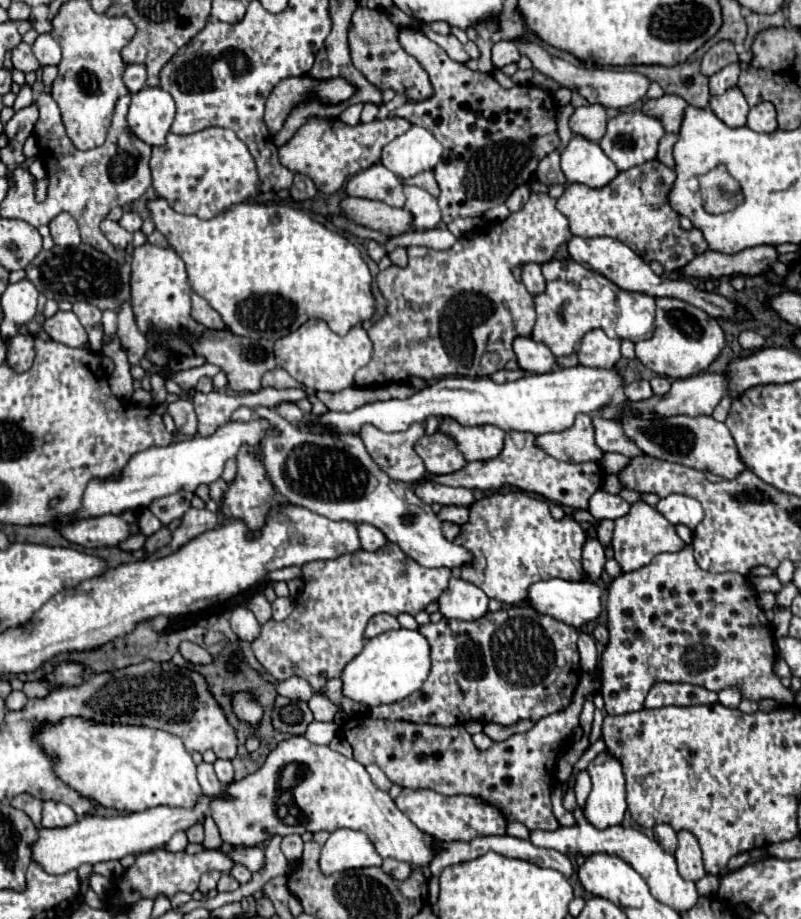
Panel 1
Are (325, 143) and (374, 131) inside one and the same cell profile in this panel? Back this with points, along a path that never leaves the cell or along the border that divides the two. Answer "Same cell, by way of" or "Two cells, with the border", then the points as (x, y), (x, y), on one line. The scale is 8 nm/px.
Same cell, by way of (341, 145), (341, 133)

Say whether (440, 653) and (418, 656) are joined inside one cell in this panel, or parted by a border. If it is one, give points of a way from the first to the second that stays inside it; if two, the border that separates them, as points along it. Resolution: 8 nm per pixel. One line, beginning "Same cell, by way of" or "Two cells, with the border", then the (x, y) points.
Two cells, with the border (411, 695), (413, 692), (418, 692), (421, 689), (431, 669), (430, 646), (427, 639), (424, 639), (424, 636), (420, 635), (418, 630)

